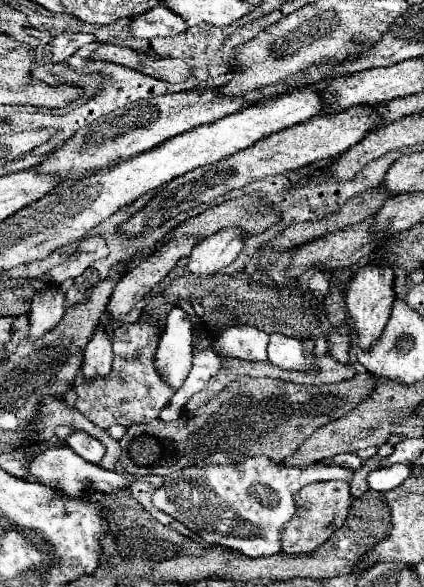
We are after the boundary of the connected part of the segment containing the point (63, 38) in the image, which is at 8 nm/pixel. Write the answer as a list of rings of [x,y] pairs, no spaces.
[[[62,33],[54,39],[52,49],[52,61],[64,61],[70,55],[74,55],[82,45],[94,43],[96,37],[92,33]]]

